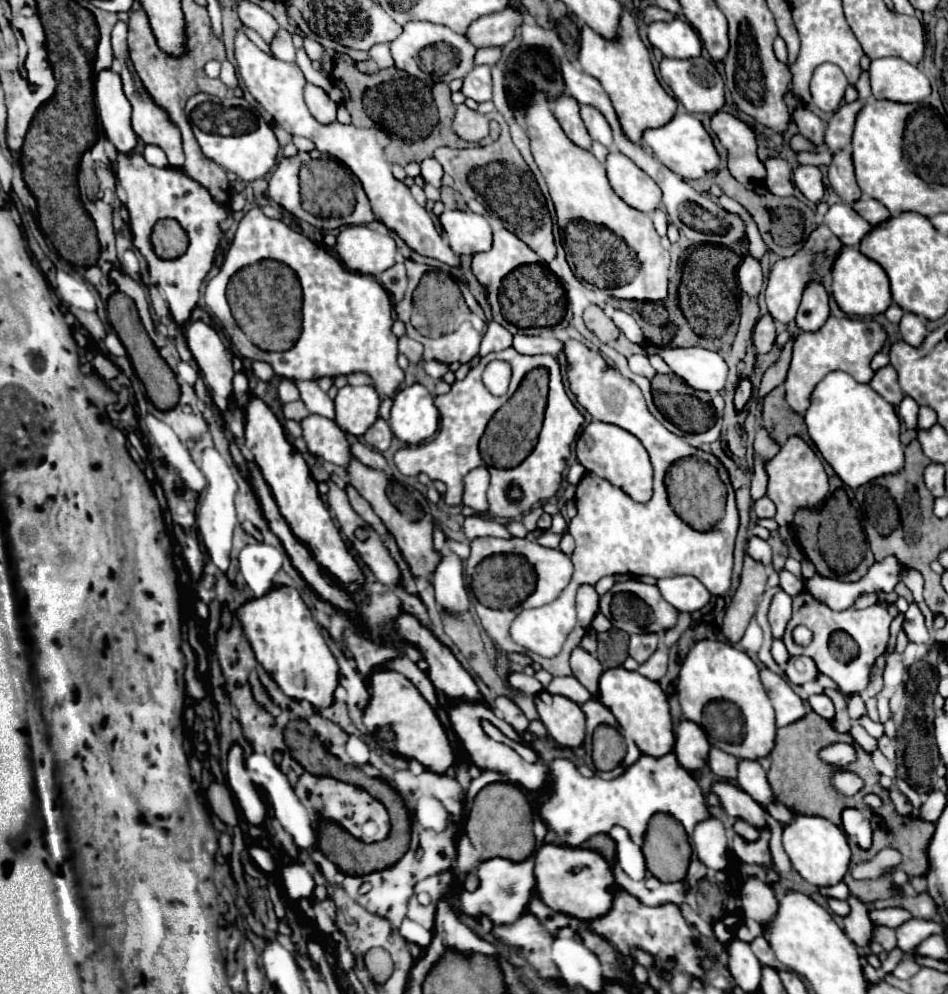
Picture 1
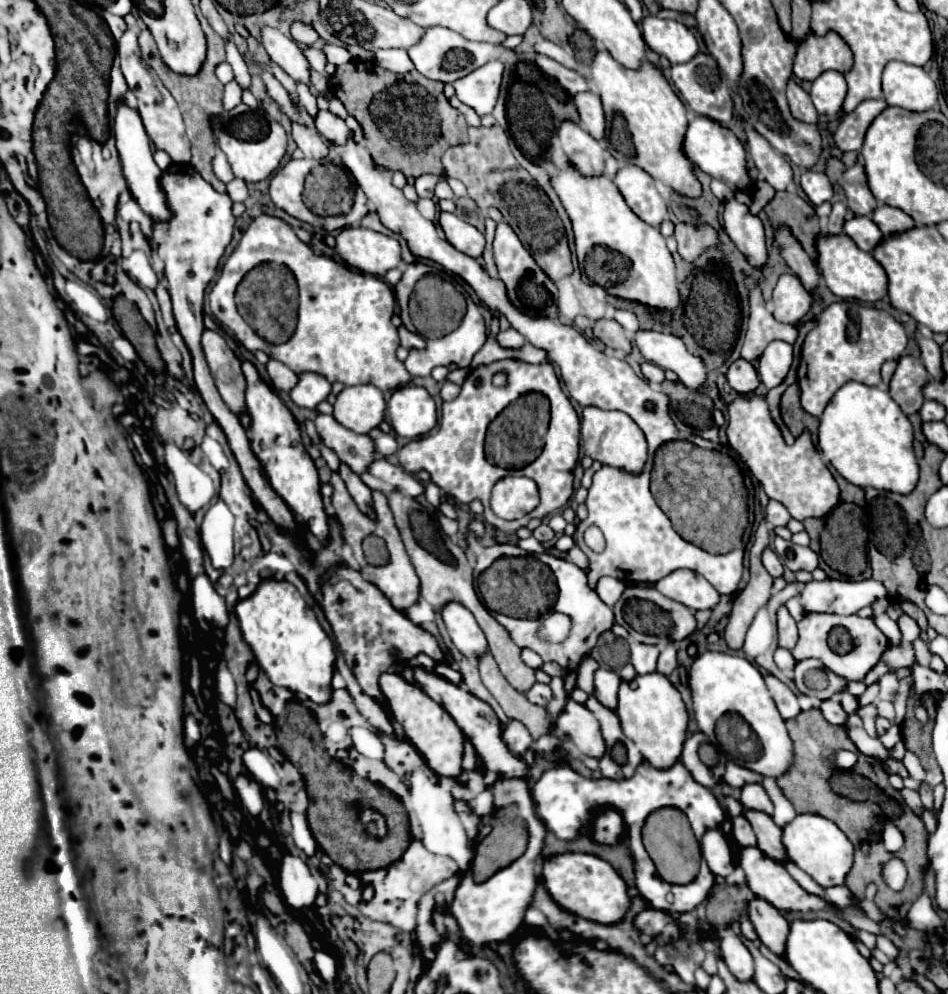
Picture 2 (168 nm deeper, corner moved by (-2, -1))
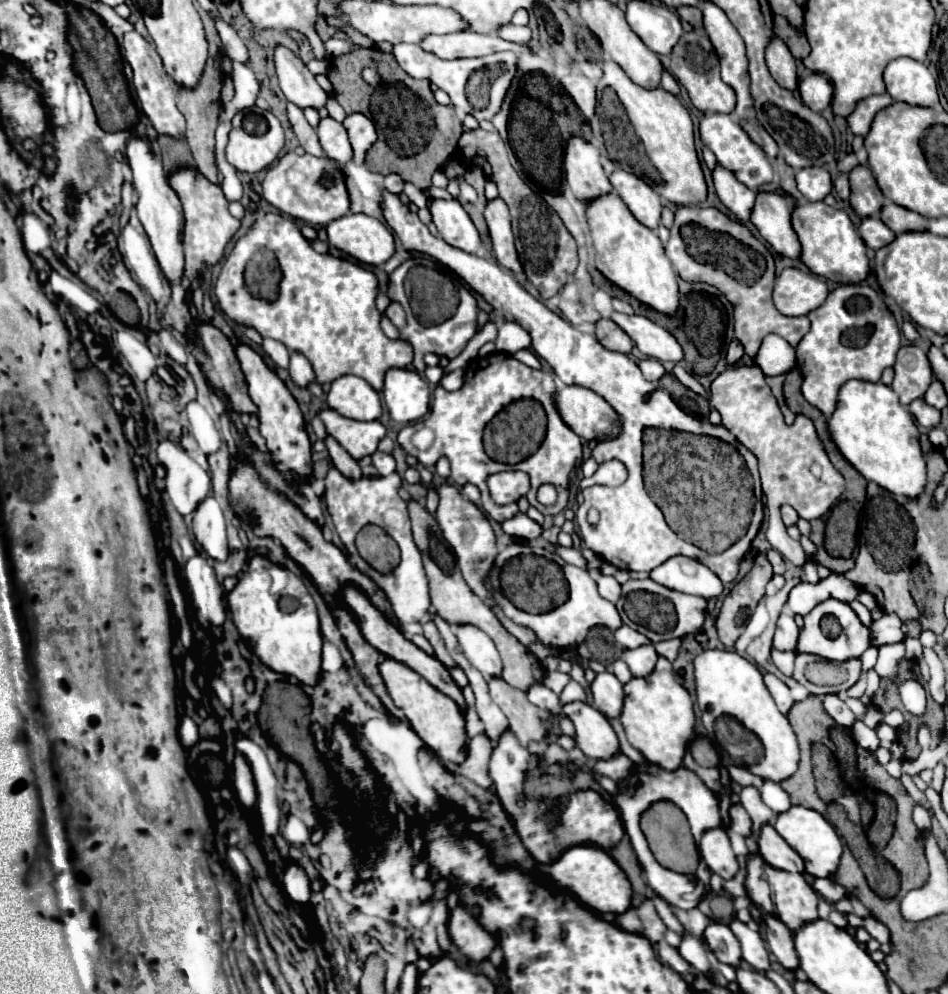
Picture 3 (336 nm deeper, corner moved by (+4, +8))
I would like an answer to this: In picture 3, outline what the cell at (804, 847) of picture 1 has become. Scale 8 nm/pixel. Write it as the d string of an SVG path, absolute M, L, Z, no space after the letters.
M792 806L790 810L778 814L774 828L800 854L800 858L806 864L808 874L816 878L830 878L836 872L840 864L840 856L842 856L842 840L836 834L834 826L822 814L804 806Z

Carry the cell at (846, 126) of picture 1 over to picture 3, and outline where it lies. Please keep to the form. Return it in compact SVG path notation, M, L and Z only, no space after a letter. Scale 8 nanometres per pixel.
M880 94L880 96L870 96L866 100L860 100L856 110L848 116L848 124L850 124L850 130L854 134L860 134L860 136L866 136L870 132L870 126L874 122L874 116L890 106L894 100L890 98L890 94Z

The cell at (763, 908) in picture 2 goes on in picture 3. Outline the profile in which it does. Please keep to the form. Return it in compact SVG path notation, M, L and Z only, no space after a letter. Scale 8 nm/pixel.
M774 916L764 918L764 936L768 940L770 952L786 970L798 968L798 954L794 952L792 932Z

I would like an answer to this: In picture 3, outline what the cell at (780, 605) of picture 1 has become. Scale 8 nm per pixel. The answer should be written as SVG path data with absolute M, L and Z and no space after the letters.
M786 603L782 608L780 620L776 624L774 648L780 652L796 652L796 644L798 644L798 626L796 626L794 615Z

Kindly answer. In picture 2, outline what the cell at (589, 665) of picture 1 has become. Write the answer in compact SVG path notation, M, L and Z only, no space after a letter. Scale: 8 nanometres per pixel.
M598 667L594 673L594 691L592 695L608 709L616 709L616 689L620 685L620 677L614 671Z

